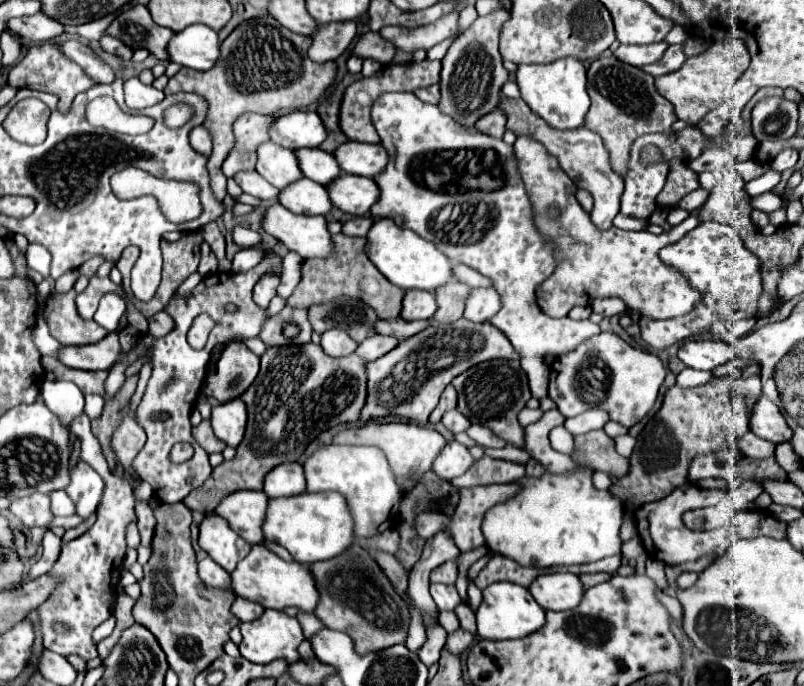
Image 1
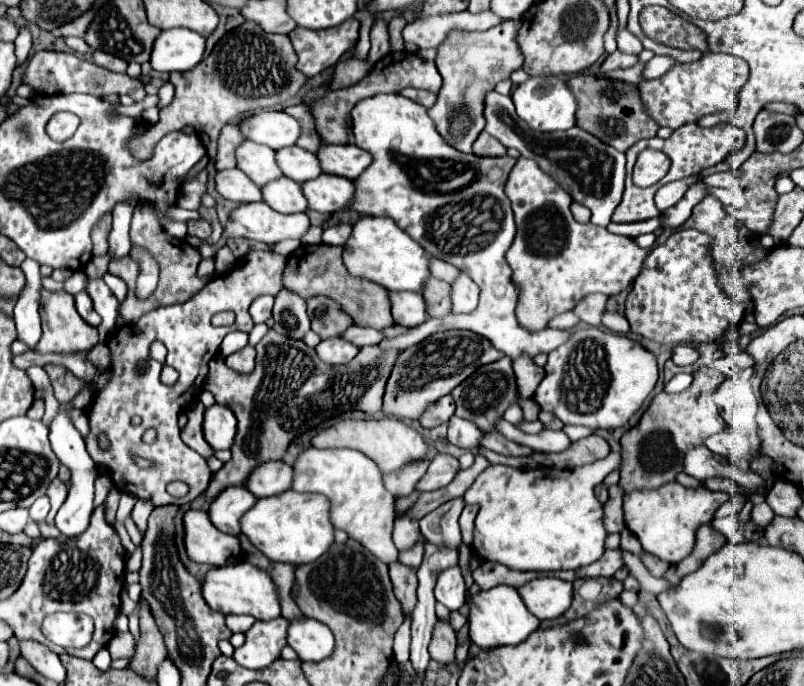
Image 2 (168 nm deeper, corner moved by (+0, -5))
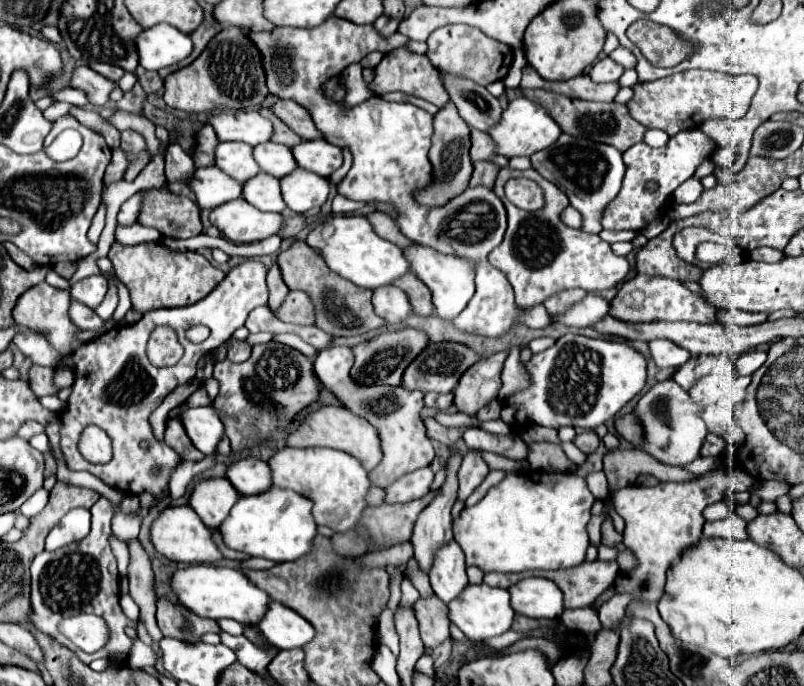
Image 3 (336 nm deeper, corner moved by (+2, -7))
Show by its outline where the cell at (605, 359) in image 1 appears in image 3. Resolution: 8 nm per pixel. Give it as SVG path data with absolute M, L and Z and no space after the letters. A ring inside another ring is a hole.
M575 333L563 335L553 347L533 355L525 367L533 383L529 389L511 395L501 411L501 419L513 429L521 429L531 421L553 429L565 425L595 429L615 417L647 381L647 359L631 345Z

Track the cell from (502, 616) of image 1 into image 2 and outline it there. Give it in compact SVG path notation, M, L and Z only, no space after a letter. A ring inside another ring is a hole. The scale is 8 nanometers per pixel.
M497 585L495 589L479 591L469 599L469 637L481 649L517 645L525 641L539 627L539 619L529 613L519 593L509 585Z

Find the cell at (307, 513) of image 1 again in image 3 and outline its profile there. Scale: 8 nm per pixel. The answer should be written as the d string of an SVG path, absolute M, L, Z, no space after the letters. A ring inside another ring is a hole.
M271 487L261 495L241 497L231 509L229 517L219 529L227 547L243 551L251 557L265 557L275 563L285 563L307 555L317 537L317 523L313 519L313 503L289 489Z

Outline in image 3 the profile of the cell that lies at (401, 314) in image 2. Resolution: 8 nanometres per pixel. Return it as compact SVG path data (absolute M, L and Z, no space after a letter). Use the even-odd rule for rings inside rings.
M395 285L375 289L373 307L375 307L375 313L383 317L389 325L399 325L413 313L407 295Z

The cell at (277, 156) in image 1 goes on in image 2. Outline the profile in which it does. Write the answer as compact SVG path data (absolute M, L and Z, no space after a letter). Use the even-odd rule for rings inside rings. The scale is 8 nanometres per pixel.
M243 141L235 149L235 159L237 159L237 169L241 169L259 187L283 175L275 165L275 151L265 145Z

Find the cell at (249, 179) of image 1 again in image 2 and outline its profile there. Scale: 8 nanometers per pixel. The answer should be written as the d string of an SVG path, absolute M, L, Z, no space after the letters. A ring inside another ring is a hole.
M239 169L217 171L217 175L215 175L215 189L227 201L235 201L235 203L261 201L259 187Z

